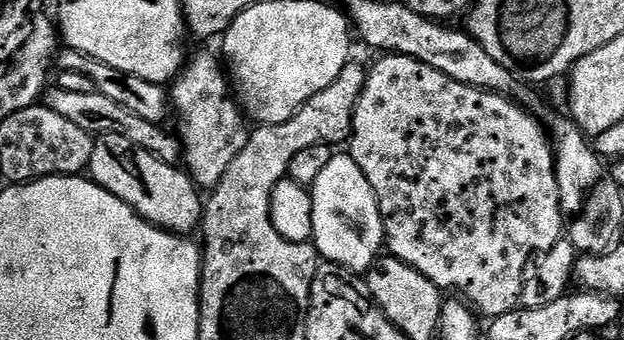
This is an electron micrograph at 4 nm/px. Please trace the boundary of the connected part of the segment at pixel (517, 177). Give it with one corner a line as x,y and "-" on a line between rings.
381,55
378,58
373,69
371,65
368,70
365,87
355,107
353,131
349,134
347,152
355,159
355,163
359,163
359,171
367,175
367,183
371,183
371,191
375,191
375,199
379,203
385,228
384,248
388,256
407,263
407,267
415,267
419,275
427,275
427,279
431,279
437,289
454,289
457,292
454,294
464,298
482,318
492,319
499,315
507,315
521,305
521,292
527,283
531,262
538,255
551,251
551,247
555,247
555,243
559,243
566,232
565,217
561,213
559,183
553,170
553,142
548,132
538,118
537,122
529,114
532,112
528,108
522,107
508,96
455,83
455,79
443,75
443,71
435,71
435,67
427,67
414,57

